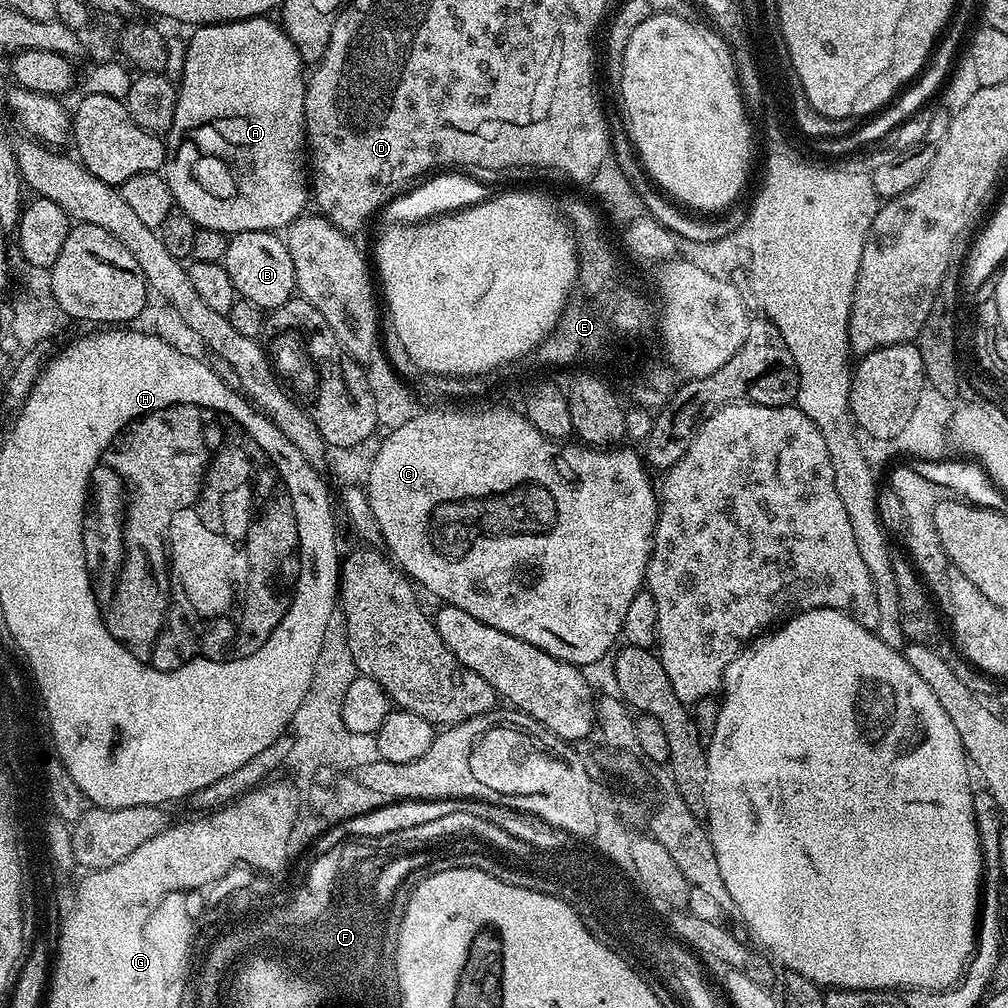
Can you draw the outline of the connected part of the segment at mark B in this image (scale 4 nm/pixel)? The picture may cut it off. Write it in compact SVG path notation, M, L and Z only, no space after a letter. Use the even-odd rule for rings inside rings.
M275 231L235 233L228 241L222 263L236 287L237 297L254 302L262 309L282 306L282 302L291 300L297 291L290 250Z

